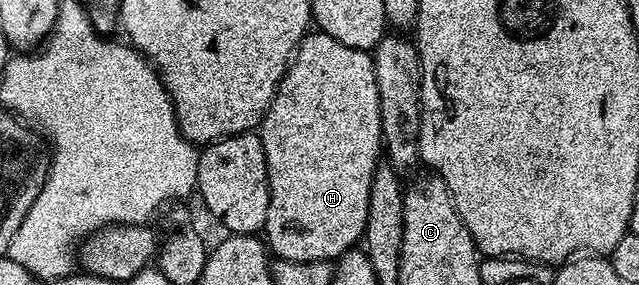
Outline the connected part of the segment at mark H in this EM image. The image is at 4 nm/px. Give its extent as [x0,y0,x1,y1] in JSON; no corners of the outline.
[259,29,383,263]

